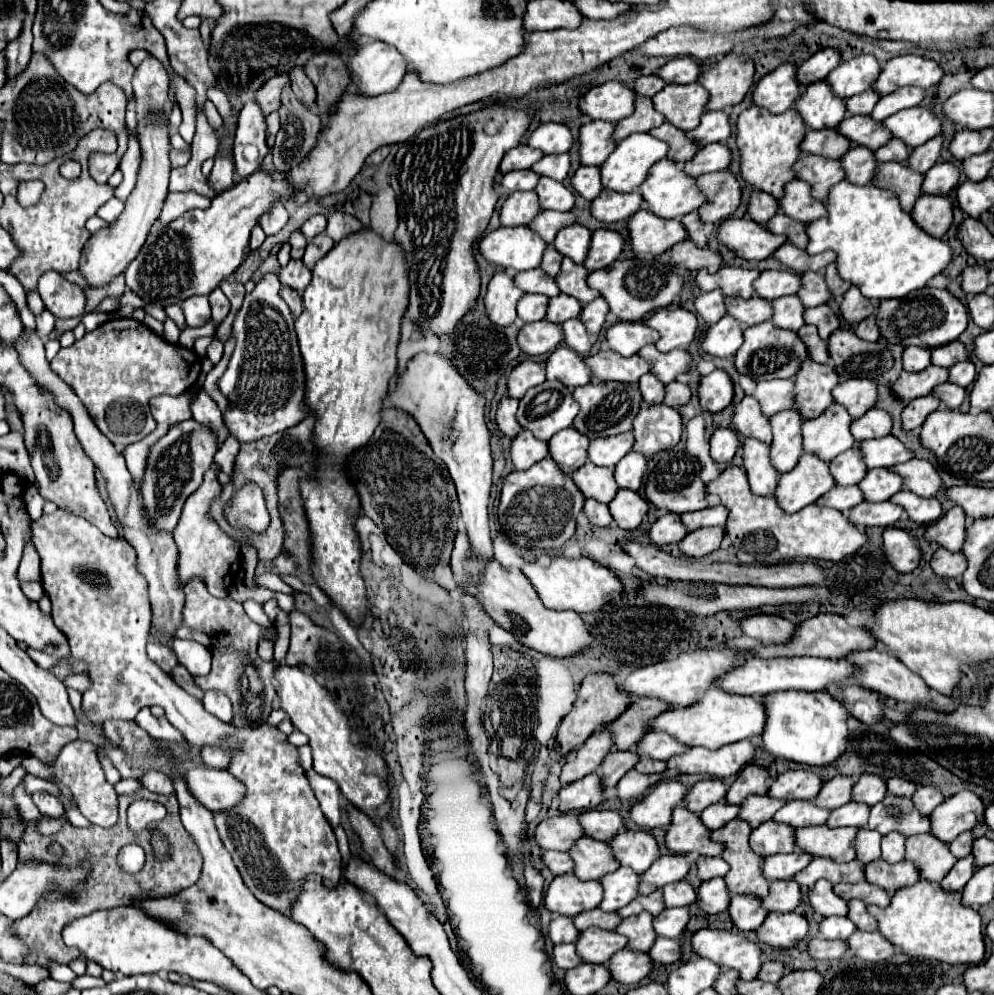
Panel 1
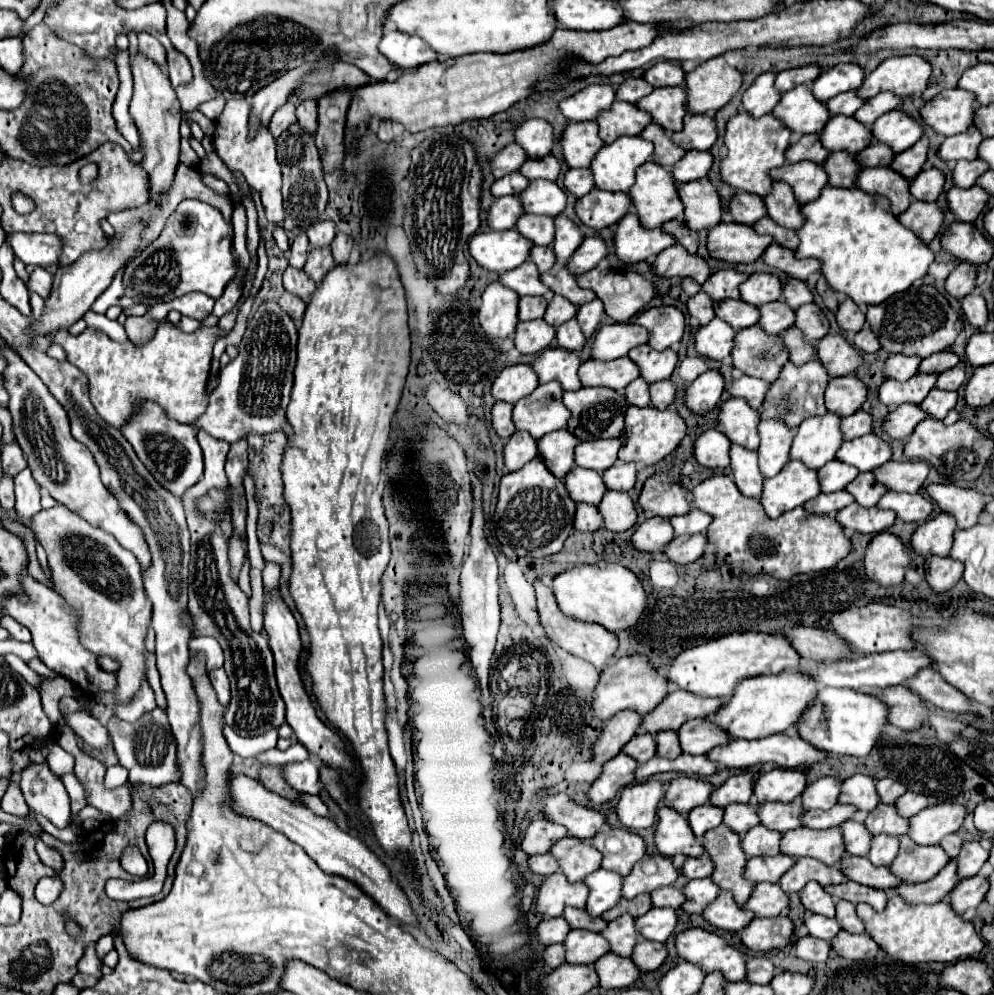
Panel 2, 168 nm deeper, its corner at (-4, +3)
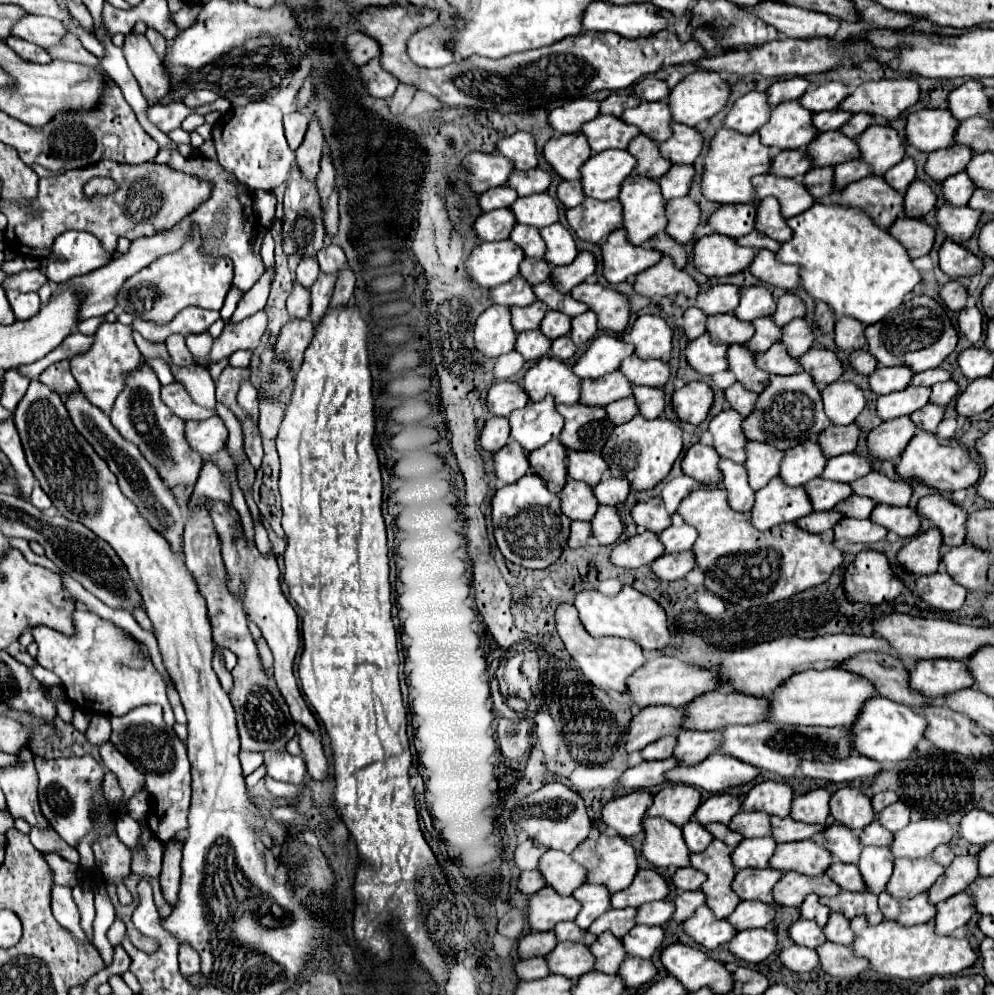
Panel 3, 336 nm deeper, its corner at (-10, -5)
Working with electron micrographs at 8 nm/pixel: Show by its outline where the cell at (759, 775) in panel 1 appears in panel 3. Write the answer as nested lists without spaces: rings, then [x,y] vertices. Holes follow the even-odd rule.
[[[717,794],[717,796],[711,796],[709,800],[705,800],[697,808],[697,812],[693,814],[693,820],[697,820],[703,826],[707,826],[711,822],[727,824],[727,820],[731,820],[739,810],[741,810],[739,798],[735,798],[731,794]]]

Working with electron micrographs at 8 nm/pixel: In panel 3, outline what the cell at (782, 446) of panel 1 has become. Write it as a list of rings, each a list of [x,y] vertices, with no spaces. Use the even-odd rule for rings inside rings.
[[[749,442],[747,444],[747,462],[743,462],[747,470],[747,480],[753,490],[761,490],[773,476],[779,474],[783,452],[765,442]]]

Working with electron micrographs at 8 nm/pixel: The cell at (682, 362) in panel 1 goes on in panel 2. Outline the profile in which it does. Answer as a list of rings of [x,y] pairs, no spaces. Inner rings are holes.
[[[641,344],[633,350],[629,350],[627,356],[639,366],[641,376],[647,382],[659,382],[659,380],[671,378],[675,364],[677,364],[677,352],[673,352],[671,348],[657,352],[653,348],[649,348],[649,344]]]

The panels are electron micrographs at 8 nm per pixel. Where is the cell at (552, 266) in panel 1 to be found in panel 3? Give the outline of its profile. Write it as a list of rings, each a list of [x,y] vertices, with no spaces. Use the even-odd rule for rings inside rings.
[[[525,258],[523,264],[519,266],[519,274],[529,282],[529,284],[541,284],[541,282],[547,282],[549,280],[549,274],[551,274],[551,268],[547,266],[545,260],[539,260],[539,258]]]

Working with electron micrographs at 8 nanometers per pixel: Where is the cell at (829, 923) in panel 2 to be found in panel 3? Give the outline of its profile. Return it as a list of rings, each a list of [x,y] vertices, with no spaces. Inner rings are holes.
[[[795,920],[789,930],[787,930],[789,938],[799,944],[799,946],[807,946],[807,948],[817,948],[819,944],[825,942],[825,934],[823,928],[817,926],[813,920]]]

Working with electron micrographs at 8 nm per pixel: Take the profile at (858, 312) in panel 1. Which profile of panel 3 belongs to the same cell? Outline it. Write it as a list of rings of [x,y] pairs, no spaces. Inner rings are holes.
[[[843,316],[835,322],[835,346],[839,350],[859,350],[865,348],[865,344],[863,324],[859,320]]]

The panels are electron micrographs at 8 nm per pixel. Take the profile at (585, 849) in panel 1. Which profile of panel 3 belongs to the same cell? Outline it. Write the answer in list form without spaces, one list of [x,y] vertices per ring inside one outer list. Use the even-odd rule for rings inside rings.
[[[547,850],[539,858],[537,870],[545,878],[545,884],[559,892],[559,896],[571,896],[571,892],[585,882],[583,866],[559,850]]]

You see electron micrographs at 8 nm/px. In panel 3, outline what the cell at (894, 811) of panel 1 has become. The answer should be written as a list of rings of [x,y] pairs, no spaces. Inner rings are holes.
[[[875,820],[859,832],[859,840],[861,840],[863,846],[867,846],[867,844],[871,844],[871,846],[889,846],[893,842],[893,834]]]

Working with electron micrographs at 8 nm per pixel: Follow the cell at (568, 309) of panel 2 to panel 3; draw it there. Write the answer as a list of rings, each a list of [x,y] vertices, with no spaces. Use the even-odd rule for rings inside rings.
[[[555,310],[547,312],[545,318],[541,320],[541,326],[539,326],[539,330],[541,330],[549,340],[555,340],[555,338],[559,338],[559,336],[565,336],[565,334],[569,332],[569,328],[571,328],[571,318],[565,316],[563,312],[555,312]]]

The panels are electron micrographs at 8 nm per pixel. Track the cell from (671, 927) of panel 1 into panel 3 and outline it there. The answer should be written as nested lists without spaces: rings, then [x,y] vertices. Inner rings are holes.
[[[635,926],[631,932],[627,932],[627,936],[621,938],[621,944],[627,956],[651,958],[653,952],[661,946],[663,936],[665,932],[659,926]]]

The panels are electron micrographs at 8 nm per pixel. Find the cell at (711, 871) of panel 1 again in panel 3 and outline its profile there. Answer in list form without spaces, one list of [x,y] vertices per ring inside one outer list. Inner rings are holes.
[[[677,868],[677,872],[671,876],[673,884],[679,890],[699,890],[701,884],[707,880],[707,876],[695,868]]]

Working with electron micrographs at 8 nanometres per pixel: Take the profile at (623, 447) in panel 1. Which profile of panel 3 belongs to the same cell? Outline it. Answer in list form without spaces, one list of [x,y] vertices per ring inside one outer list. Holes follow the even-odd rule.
[[[569,452],[567,456],[567,476],[589,486],[601,482],[603,474],[609,470],[601,454],[595,452]]]

